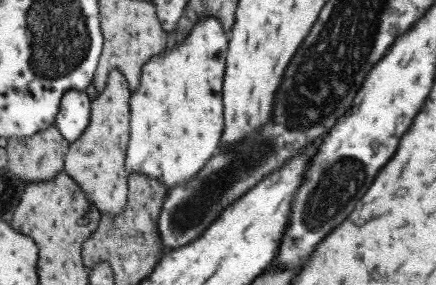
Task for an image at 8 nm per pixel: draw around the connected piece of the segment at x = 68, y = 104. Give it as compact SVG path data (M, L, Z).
M68 89L59 100L54 126L70 144L84 132L90 116L90 101L83 90Z

